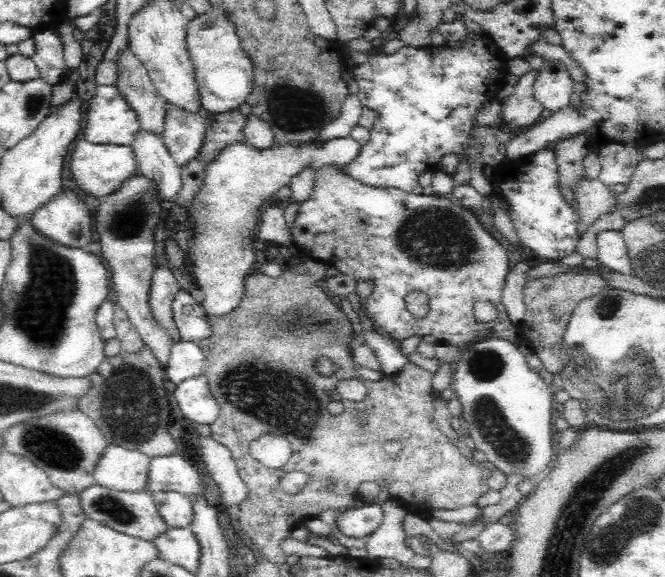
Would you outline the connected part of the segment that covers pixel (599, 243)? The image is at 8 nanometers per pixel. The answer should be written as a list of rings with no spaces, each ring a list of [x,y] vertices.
[[[621,231],[597,232],[595,240],[599,265],[624,275],[632,274],[632,264]]]

